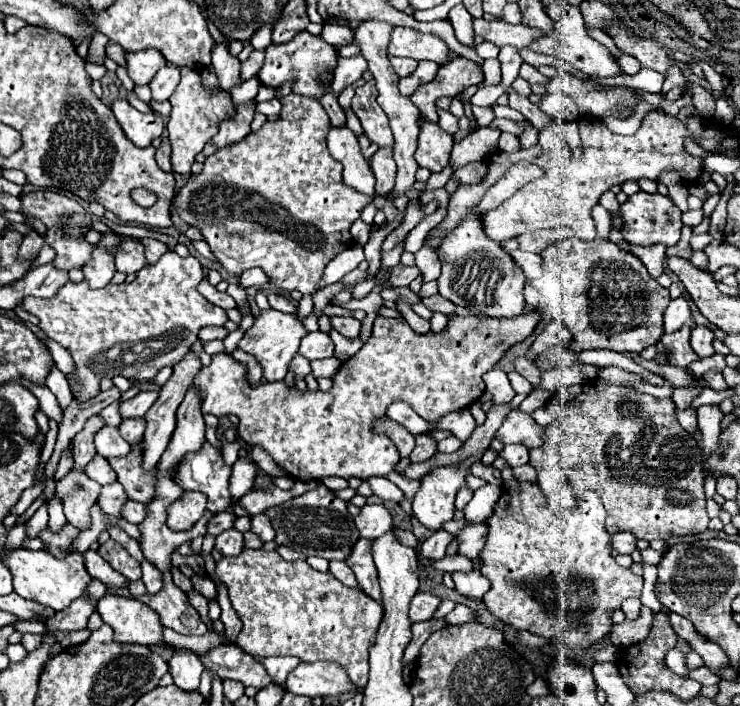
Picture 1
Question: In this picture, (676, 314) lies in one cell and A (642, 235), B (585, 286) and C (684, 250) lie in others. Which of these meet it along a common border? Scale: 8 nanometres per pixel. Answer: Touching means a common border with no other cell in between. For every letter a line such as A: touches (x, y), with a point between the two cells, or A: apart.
A: apart
B: touches (663, 316)
C: apart

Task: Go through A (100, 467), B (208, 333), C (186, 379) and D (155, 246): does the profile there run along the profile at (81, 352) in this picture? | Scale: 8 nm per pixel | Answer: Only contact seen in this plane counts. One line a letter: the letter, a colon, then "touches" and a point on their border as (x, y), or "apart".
A: apart
B: touches (207, 326)
C: touches (181, 358)
D: touches (159, 258)

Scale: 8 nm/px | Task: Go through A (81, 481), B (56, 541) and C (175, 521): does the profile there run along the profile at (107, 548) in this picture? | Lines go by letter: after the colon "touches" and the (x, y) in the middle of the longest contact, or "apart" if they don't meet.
A: apart
B: apart
C: apart

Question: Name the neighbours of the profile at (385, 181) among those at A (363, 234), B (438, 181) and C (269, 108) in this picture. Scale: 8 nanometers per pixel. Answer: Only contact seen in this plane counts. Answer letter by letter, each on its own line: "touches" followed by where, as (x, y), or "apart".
A: apart
B: apart
C: apart

